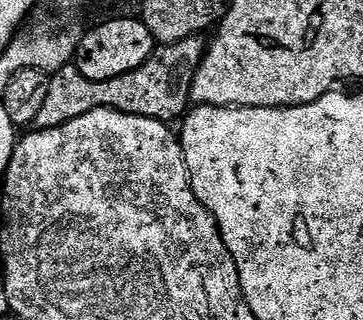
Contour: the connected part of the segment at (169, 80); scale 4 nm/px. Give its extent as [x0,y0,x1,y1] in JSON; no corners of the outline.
[33,34,207,132]

